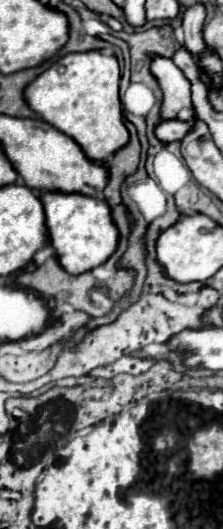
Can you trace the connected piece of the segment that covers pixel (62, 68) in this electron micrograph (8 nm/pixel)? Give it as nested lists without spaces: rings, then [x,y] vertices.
[[[85,51],[85,53],[69,53],[65,57],[59,57],[47,71],[43,71],[27,89],[25,89],[25,99],[29,107],[49,125],[59,129],[61,133],[69,135],[75,139],[85,155],[91,161],[105,163],[109,161],[121,147],[129,143],[129,131],[125,127],[123,119],[123,107],[119,99],[119,81],[121,81],[121,71],[115,55],[103,55],[99,51]]]

